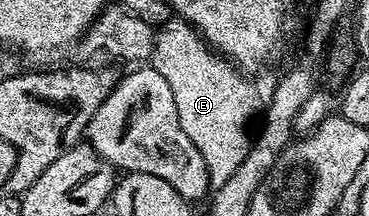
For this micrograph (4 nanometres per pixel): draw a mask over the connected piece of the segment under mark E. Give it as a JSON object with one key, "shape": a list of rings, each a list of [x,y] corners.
{"shape":[[[171,19],[157,30],[152,65],[160,75],[164,75],[164,79],[168,79],[168,87],[172,87],[172,97],[176,99],[178,122],[184,135],[188,135],[188,139],[196,143],[196,151],[200,151],[204,159],[211,186],[217,187],[228,183],[228,179],[232,179],[232,171],[236,171],[236,167],[244,163],[250,150],[252,144],[250,124],[253,123],[254,116],[256,121],[259,114],[263,112],[264,93],[262,97],[261,91],[246,78],[249,76],[239,69],[233,60],[227,59],[217,48],[212,47],[211,42],[190,22],[181,19]]]}

